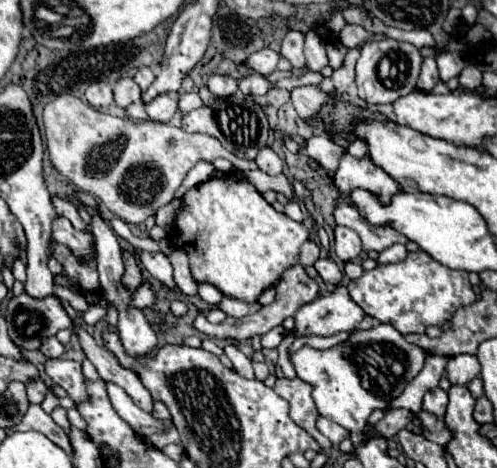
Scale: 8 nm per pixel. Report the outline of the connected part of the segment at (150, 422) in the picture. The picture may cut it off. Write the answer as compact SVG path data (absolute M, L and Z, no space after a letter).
M105 382L107 386L107 394L109 400L115 408L115 412L137 432L143 436L151 436L157 428L161 432L167 432L171 428L171 420L155 420L153 416L149 416L147 412L143 412L131 398L129 394L125 394L125 390L121 390L121 386L117 386L115 382Z

